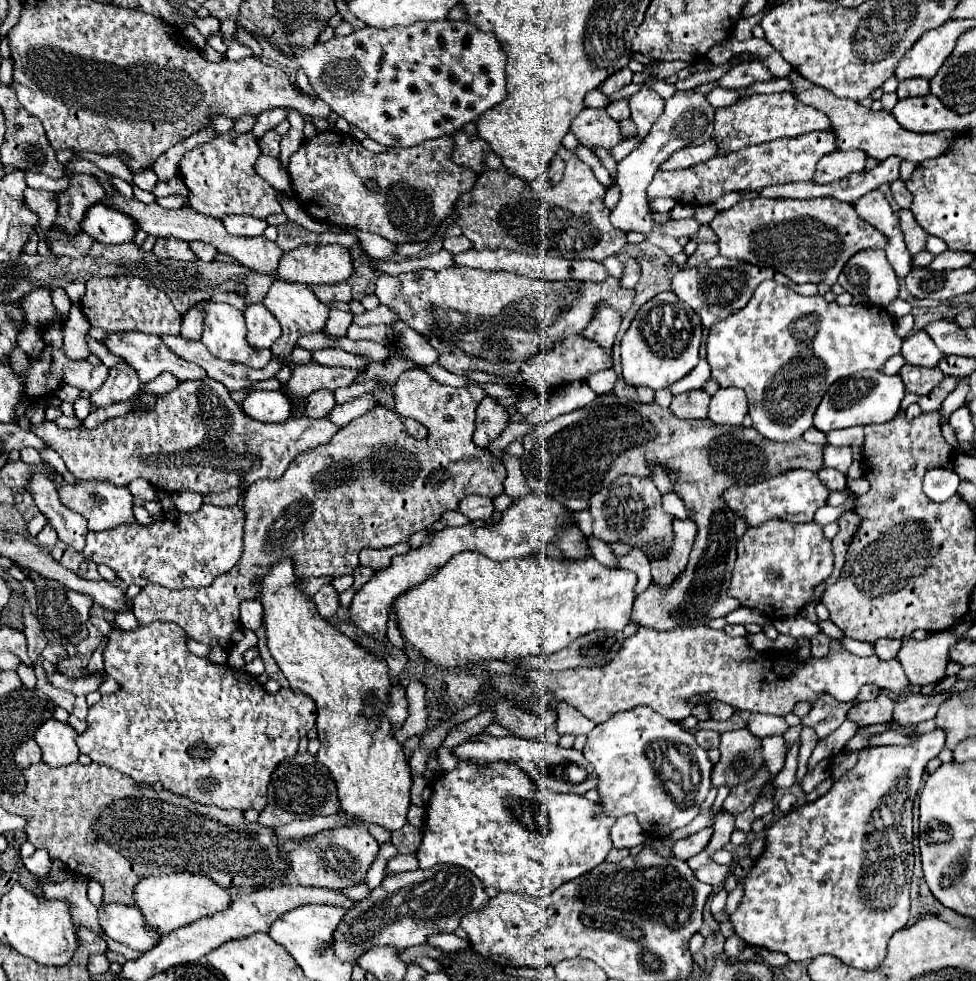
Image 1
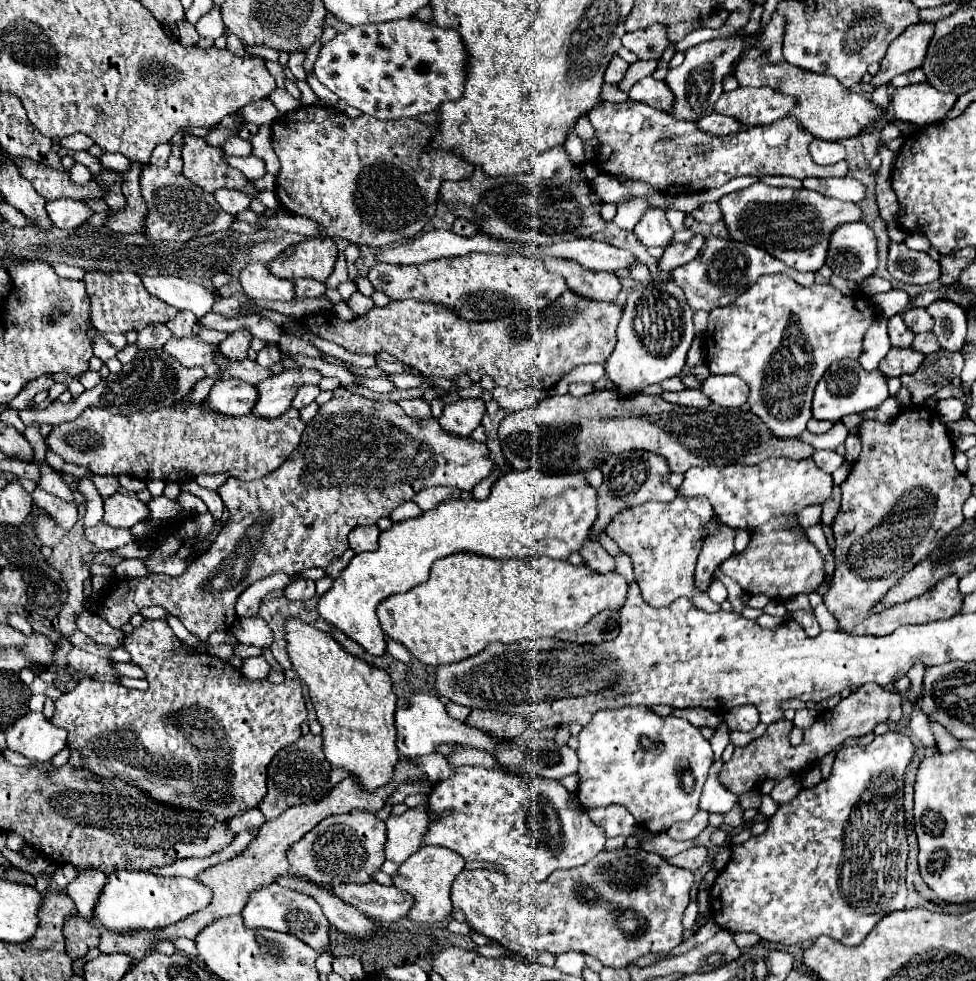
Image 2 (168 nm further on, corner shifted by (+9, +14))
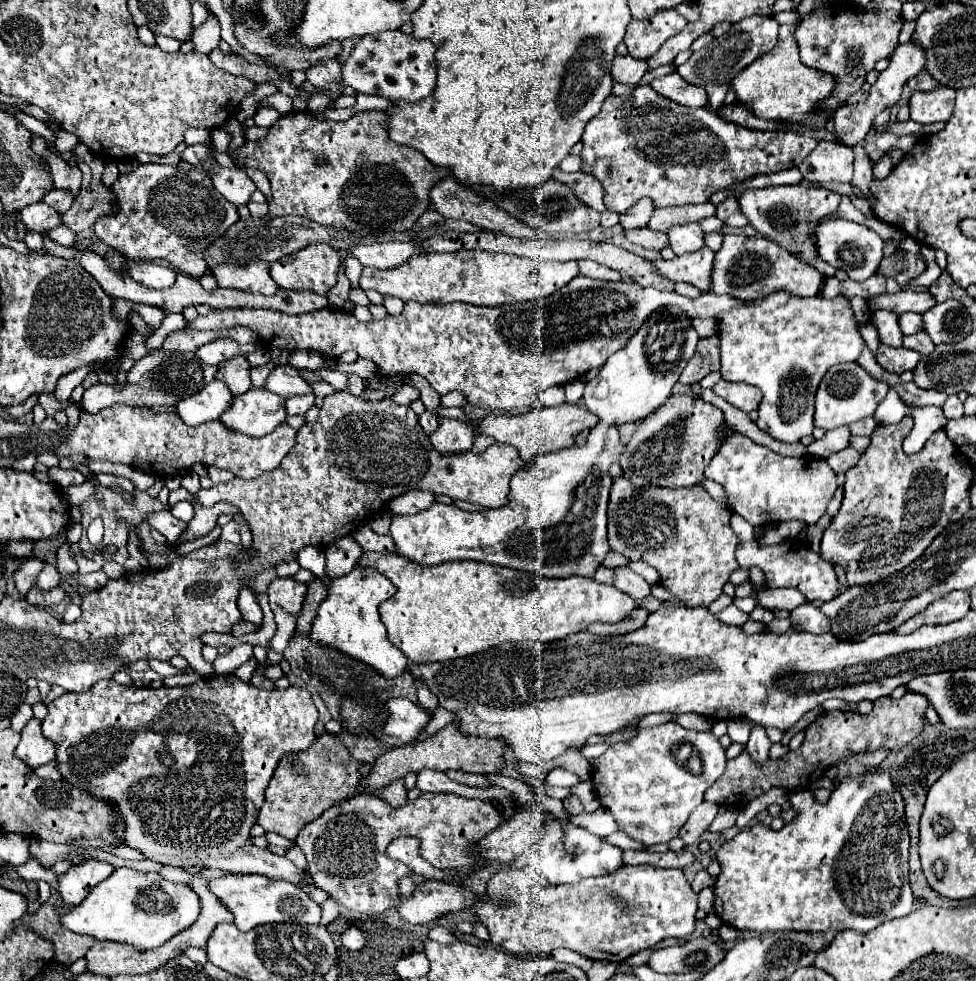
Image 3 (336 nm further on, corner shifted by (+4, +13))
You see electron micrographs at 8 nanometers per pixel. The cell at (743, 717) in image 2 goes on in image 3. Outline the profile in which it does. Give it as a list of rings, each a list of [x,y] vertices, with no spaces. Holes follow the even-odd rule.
[[[751,723],[751,735],[747,743],[747,751],[751,759],[757,763],[765,763],[765,759],[769,757],[769,749],[771,749],[771,741],[765,733],[765,727],[759,723]]]

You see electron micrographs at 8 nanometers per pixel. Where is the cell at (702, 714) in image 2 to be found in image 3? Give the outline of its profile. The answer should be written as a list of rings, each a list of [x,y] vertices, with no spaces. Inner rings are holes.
[[[676,713],[649,714],[640,720],[637,727],[638,728],[647,728],[647,727],[655,726],[655,725],[660,725],[660,724],[671,721],[675,716],[677,716]]]

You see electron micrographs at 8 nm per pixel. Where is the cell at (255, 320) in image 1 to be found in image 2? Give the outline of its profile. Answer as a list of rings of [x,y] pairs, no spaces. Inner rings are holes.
[[[238,330],[238,332],[232,332],[226,340],[222,340],[218,350],[222,352],[222,356],[226,360],[238,362],[238,360],[246,358],[246,352],[250,348],[250,340],[252,340],[252,334],[248,330]]]

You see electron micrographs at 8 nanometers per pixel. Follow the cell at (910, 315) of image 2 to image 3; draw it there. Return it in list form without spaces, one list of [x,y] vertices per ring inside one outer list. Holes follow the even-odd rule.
[[[903,313],[899,315],[899,325],[903,335],[915,335],[923,329],[923,317],[919,313]]]

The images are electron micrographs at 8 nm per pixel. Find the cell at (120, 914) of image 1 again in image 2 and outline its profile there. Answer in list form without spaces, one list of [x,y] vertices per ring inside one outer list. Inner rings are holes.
[[[80,870],[78,876],[66,886],[66,894],[74,900],[76,910],[82,918],[92,918],[98,892],[104,884],[106,874],[100,874],[100,870]]]

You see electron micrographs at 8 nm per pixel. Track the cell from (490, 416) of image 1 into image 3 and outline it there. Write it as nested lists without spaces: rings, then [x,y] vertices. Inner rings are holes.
[[[439,419],[439,427],[435,433],[431,433],[431,443],[441,453],[461,453],[469,451],[473,445],[473,439],[477,437],[477,431],[469,425],[461,423],[459,419]]]

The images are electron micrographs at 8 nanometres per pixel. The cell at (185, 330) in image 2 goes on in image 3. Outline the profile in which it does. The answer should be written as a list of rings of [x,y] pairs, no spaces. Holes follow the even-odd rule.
[[[183,329],[183,331],[173,331],[167,335],[163,349],[165,351],[181,351],[189,353],[201,347],[203,343],[213,341],[213,331],[197,331],[197,329]]]

